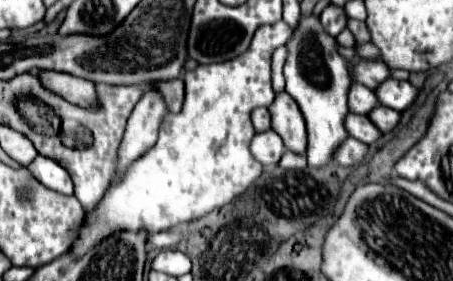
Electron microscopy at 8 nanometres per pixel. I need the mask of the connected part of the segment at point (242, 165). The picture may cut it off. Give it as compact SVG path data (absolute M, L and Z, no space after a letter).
M285 21L265 25L257 29L249 49L241 53L241 57L213 65L197 65L193 71L185 71L185 103L181 113L165 115L159 141L149 151L145 151L139 161L133 161L123 177L109 185L105 197L97 203L97 209L93 209L93 213L85 213L85 221L69 249L73 257L83 257L91 249L91 245L101 241L101 237L109 237L109 233L121 233L121 229L133 229L135 233L137 229L147 229L147 233L157 233L185 221L205 217L213 209L219 209L225 203L233 201L261 175L263 167L249 151L249 143L255 135L255 129L251 125L251 111L255 107L269 107L273 103L275 93L271 87L271 53L275 51L275 47L285 45L289 37L291 29L289 25L285 25Z

